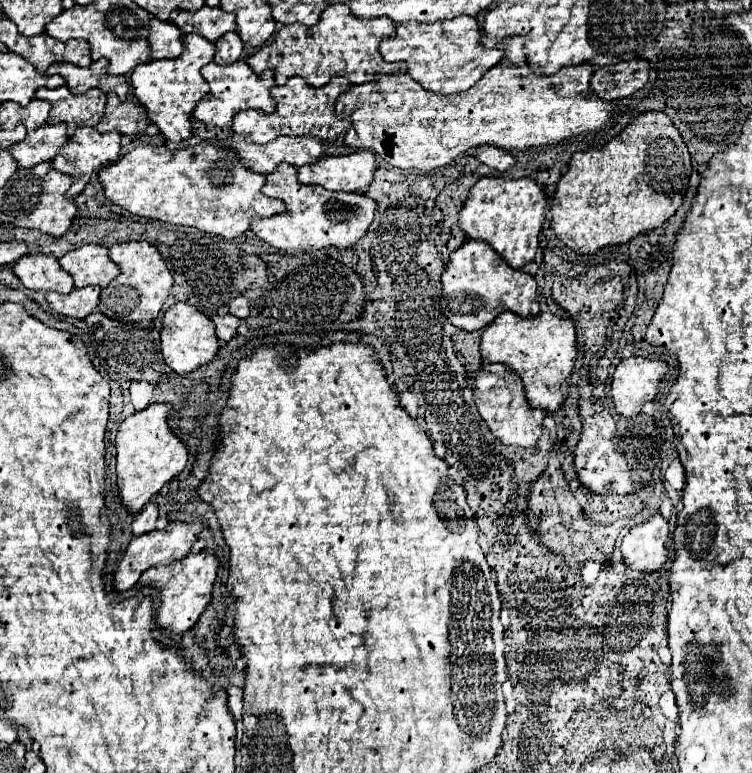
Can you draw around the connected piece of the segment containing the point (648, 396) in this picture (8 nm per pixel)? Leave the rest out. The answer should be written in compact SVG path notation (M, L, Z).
M631 356L619 362L611 382L611 398L617 414L635 418L643 404L651 402L659 392L659 382L667 374L663 360Z

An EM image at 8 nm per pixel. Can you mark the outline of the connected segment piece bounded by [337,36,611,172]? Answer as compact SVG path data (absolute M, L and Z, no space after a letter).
M523 36L501 40L501 46L505 50L503 60L495 64L473 88L453 96L427 92L409 74L389 76L385 80L361 86L349 86L349 92L341 92L341 100L337 100L337 116L351 116L351 128L345 134L345 144L349 148L371 150L379 154L389 166L401 170L417 168L421 172L429 172L447 166L449 160L481 144L497 146L503 150L523 150L549 142L561 142L581 132L599 130L611 118L611 102L597 100L597 96L593 96L589 90L589 80L595 66L569 66L553 76L537 74L529 68L525 56L521 54L523 42Z

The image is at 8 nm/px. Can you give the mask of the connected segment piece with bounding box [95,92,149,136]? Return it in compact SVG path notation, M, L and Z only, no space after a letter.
M109 94L107 96L107 104L105 104L105 116L101 118L101 124L97 124L95 128L99 132L107 132L107 130L117 130L119 134L141 134L149 124L149 118L145 114L143 108L139 108L137 102L121 102L117 98L117 94Z

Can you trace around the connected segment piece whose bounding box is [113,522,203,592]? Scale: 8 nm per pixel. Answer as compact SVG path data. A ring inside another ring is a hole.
M171 522L171 524L167 524L167 528L163 528L163 530L153 530L153 532L149 532L149 534L143 534L143 536L133 538L133 540L129 542L129 546L127 546L121 562L119 562L117 572L115 572L115 582L113 582L115 592L125 592L125 590L133 588L133 586L137 584L139 576L141 576L145 570L153 568L153 566L171 564L171 562L175 562L175 560L185 558L185 556L191 552L191 546L193 546L193 542L197 540L197 536L199 536L201 530L203 530L201 522L193 522L193 524Z

